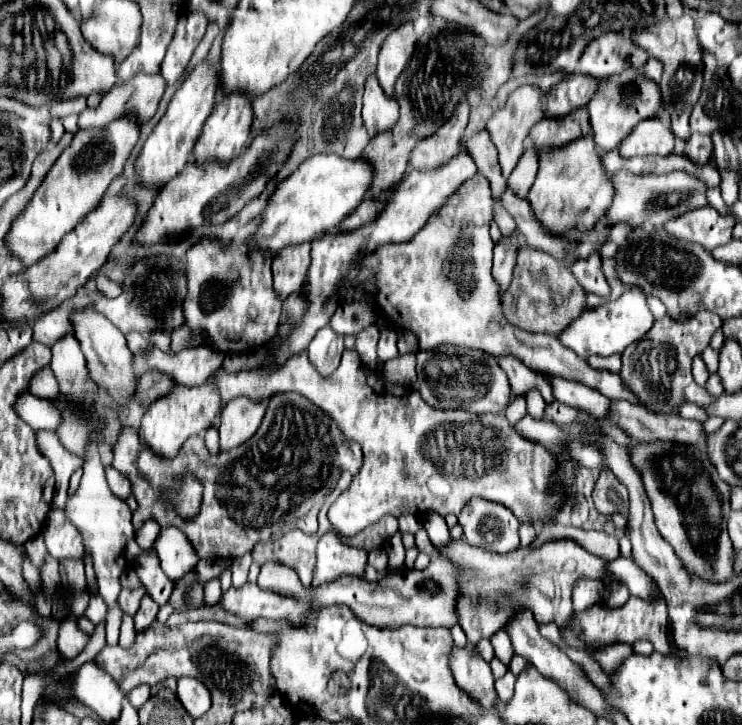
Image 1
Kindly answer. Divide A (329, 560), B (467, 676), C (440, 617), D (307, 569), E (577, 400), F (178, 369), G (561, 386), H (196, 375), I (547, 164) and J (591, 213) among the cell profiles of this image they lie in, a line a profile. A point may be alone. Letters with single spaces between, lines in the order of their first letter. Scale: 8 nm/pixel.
A
B
C
D
E G
F H
I J

